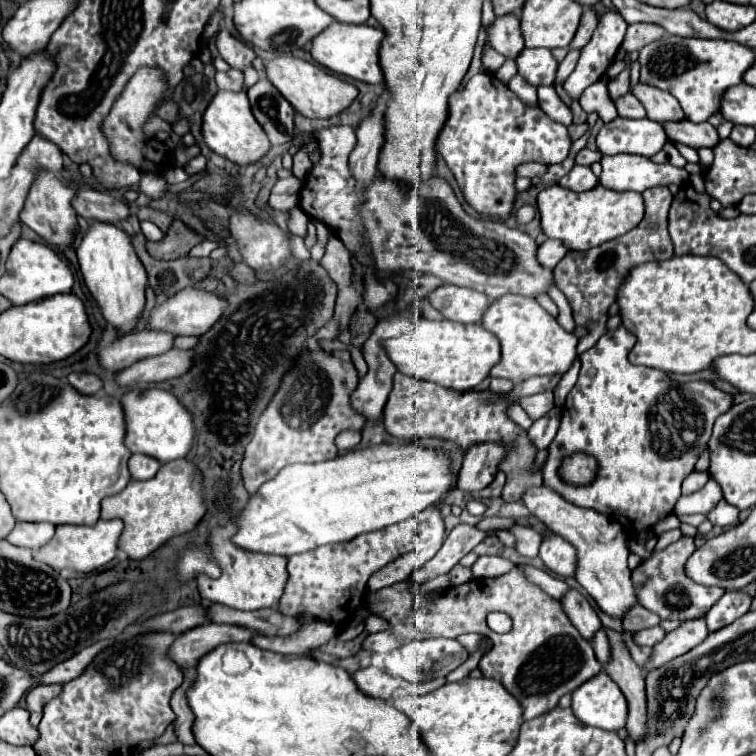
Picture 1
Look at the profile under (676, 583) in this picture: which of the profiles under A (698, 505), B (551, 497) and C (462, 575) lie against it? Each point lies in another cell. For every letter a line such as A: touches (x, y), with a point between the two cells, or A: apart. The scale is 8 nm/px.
A: apart
B: touches (633, 586)
C: apart

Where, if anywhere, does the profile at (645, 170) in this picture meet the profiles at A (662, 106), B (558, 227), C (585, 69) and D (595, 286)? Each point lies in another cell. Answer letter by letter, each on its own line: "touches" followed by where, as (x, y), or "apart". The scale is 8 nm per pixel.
A: apart
B: touches (618, 191)
C: apart
D: touches (653, 186)

